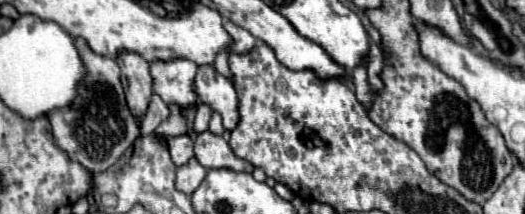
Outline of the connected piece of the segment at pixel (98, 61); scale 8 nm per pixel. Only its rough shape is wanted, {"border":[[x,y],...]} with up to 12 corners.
{"border":[[75,44],[87,76],[49,116],[55,146],[91,174],[137,140],[117,62]]}

